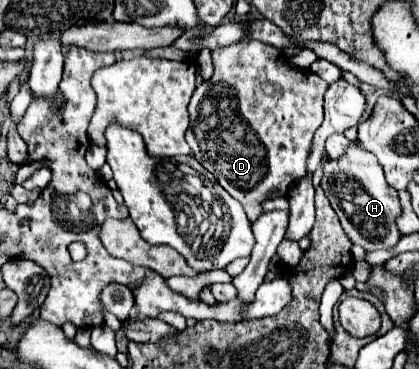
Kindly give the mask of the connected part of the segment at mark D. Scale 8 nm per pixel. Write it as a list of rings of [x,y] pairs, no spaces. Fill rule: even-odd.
[[[245,38],[237,46],[225,46],[213,50],[215,72],[209,80],[195,88],[189,102],[189,134],[187,142],[193,156],[215,180],[245,208],[251,222],[263,212],[261,202],[269,198],[287,196],[287,190],[297,178],[307,172],[307,160],[311,154],[311,142],[315,130],[323,122],[323,94],[327,82],[313,74],[293,66],[283,58],[283,52],[265,42]]]

